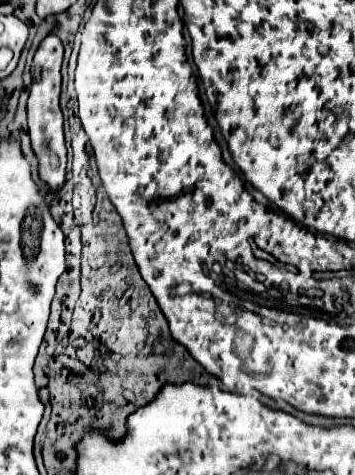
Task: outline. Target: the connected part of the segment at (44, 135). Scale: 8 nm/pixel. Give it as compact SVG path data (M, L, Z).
M47 35L35 55L31 65L33 83L29 89L27 99L27 119L29 119L29 135L33 151L39 159L39 177L49 183L53 191L57 191L65 183L65 163L67 163L67 149L63 139L63 113L59 107L59 93L61 93L61 63L63 63L63 45L57 35Z

